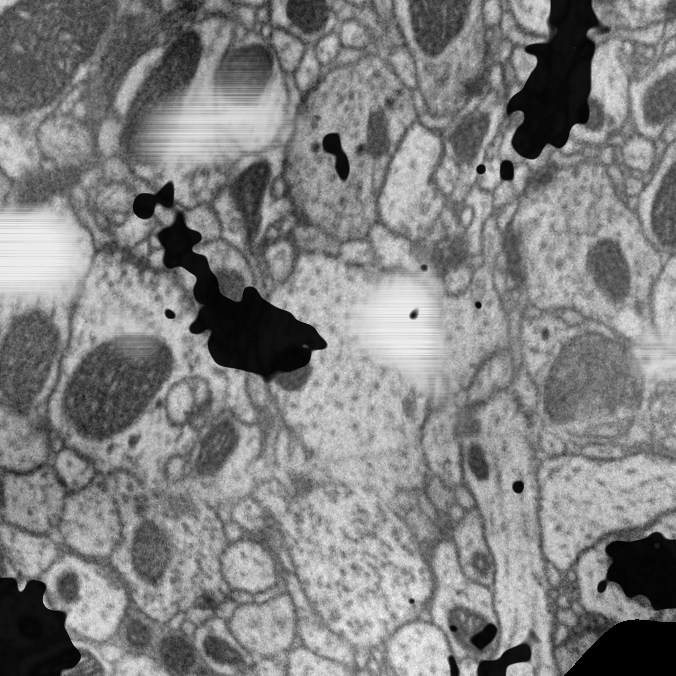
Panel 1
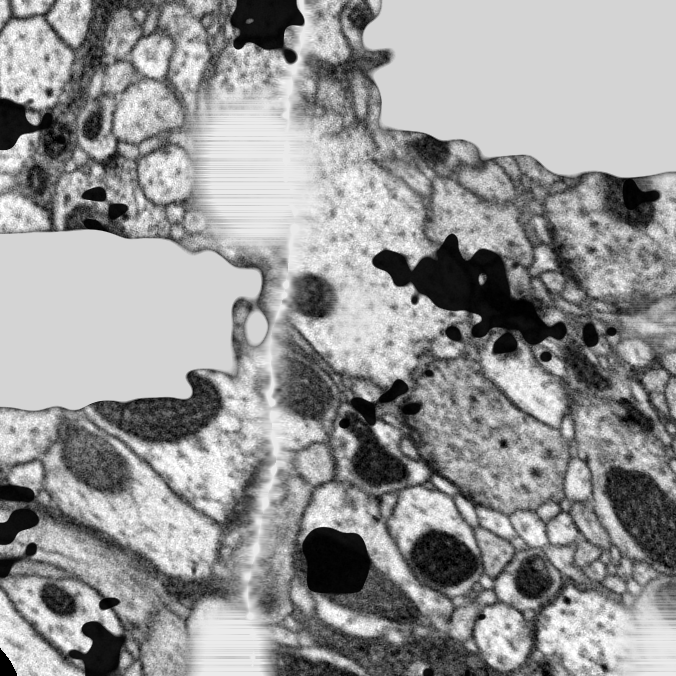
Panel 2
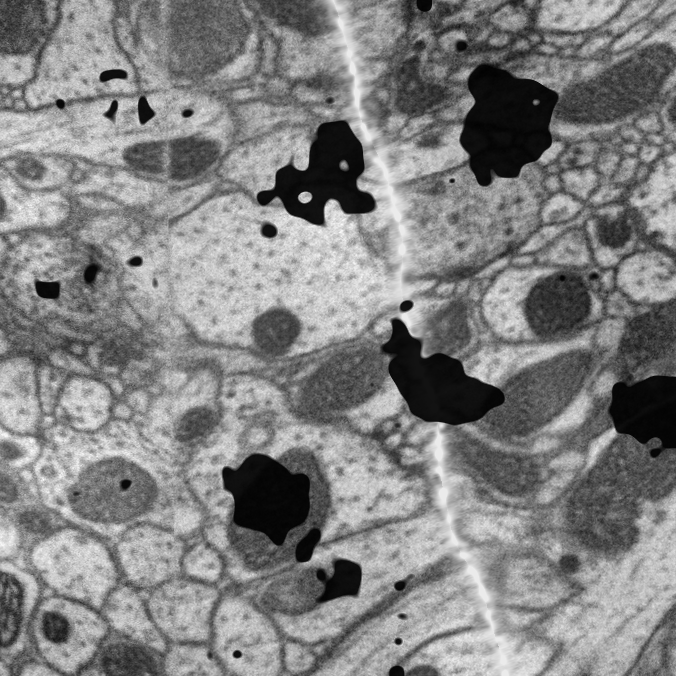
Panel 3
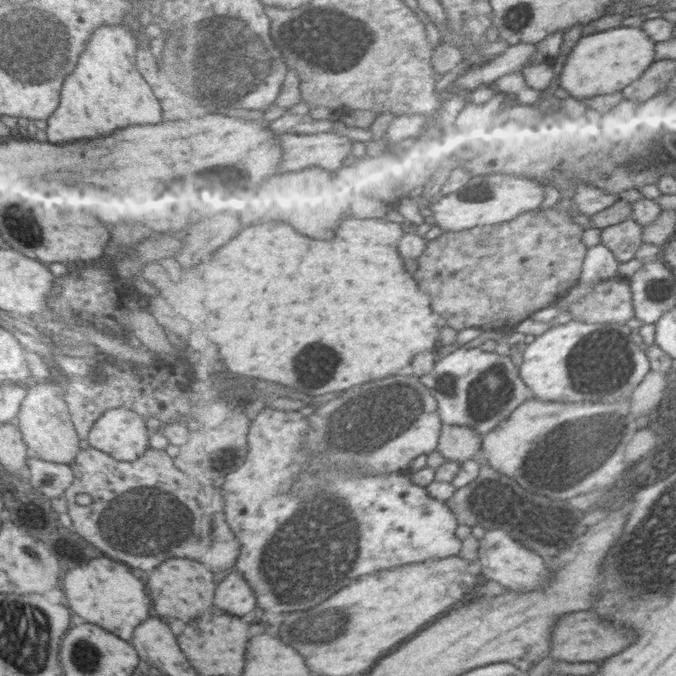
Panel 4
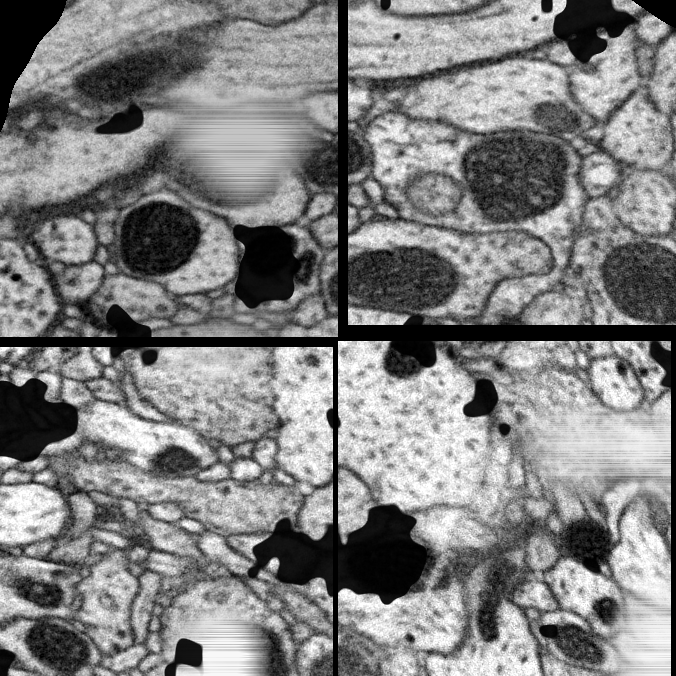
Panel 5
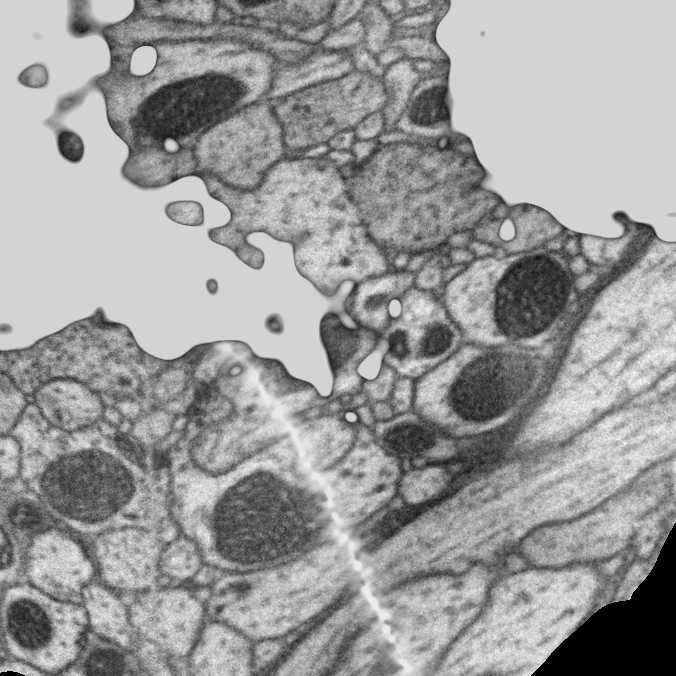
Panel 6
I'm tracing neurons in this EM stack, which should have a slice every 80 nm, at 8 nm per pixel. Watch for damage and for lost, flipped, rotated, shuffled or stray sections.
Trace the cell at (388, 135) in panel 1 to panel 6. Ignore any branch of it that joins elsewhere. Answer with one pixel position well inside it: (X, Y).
(415, 198)

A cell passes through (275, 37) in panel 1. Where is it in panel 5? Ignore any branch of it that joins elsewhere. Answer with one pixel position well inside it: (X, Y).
(121, 300)

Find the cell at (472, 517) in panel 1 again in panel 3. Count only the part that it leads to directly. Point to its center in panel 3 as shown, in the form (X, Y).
(34, 172)

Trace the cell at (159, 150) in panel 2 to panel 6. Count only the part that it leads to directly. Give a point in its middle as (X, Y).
(69, 404)

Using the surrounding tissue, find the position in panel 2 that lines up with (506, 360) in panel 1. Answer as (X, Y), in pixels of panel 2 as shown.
(497, 176)

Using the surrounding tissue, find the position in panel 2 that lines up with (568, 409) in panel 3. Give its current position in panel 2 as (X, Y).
(350, 614)

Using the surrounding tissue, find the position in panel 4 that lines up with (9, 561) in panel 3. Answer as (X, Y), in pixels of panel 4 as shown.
(40, 588)

